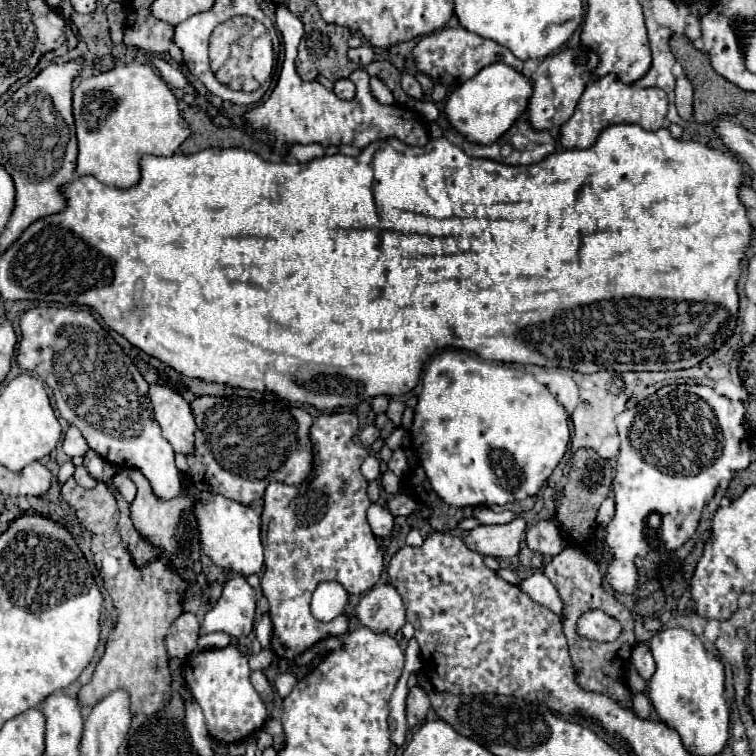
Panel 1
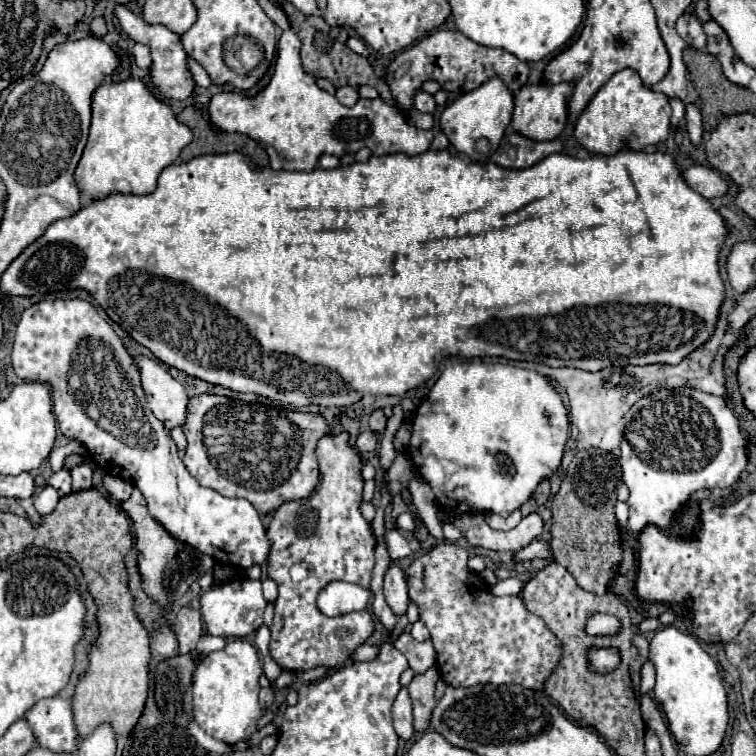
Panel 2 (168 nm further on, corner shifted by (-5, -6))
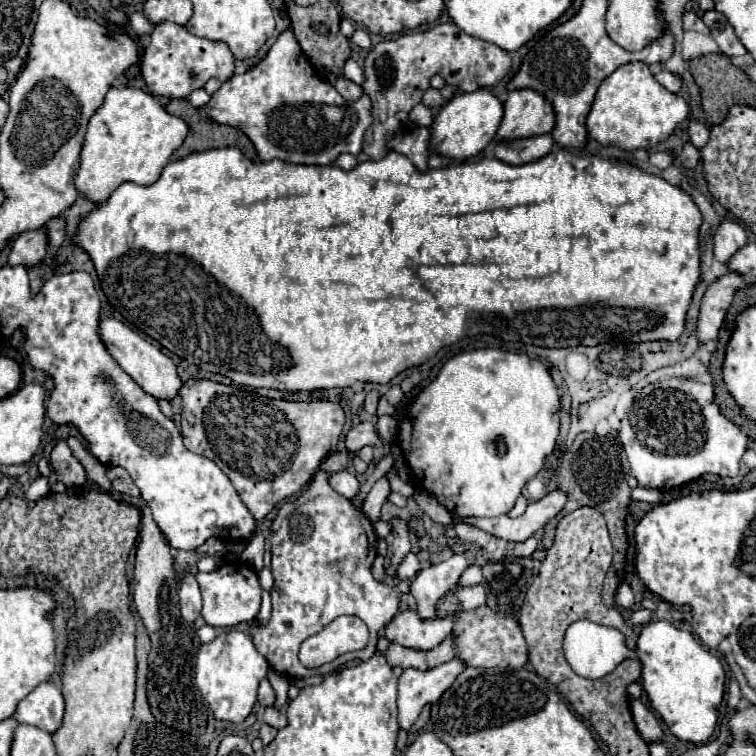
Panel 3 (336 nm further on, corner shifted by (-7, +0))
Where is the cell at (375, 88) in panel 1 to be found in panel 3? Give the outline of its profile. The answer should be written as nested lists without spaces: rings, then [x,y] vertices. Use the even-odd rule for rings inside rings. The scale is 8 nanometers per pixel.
[[[347,60],[345,62],[345,66],[343,66],[343,76],[347,78],[347,80],[353,80],[355,84],[363,84],[363,70],[361,70],[361,66],[355,62],[355,60]]]

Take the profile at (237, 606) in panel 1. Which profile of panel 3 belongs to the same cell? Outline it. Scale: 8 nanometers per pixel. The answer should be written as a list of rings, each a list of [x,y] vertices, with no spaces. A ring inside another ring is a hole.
[[[225,564],[213,572],[197,572],[197,582],[203,596],[203,618],[209,626],[229,628],[239,622],[251,622],[261,608],[261,586],[257,572],[249,566]]]

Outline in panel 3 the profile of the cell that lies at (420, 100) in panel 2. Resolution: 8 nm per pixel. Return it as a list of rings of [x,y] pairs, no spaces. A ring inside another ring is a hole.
[[[429,88],[429,90],[425,92],[425,96],[423,96],[423,104],[429,106],[429,108],[441,108],[441,106],[445,104],[445,100],[443,100],[443,96],[441,96],[439,90]]]

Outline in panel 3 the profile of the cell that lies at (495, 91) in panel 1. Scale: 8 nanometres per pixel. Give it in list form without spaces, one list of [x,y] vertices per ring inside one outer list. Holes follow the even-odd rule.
[[[475,90],[471,94],[459,94],[451,98],[435,116],[429,126],[429,150],[441,156],[449,156],[453,160],[465,160],[477,156],[493,138],[503,118],[503,104],[495,94],[487,90]]]

